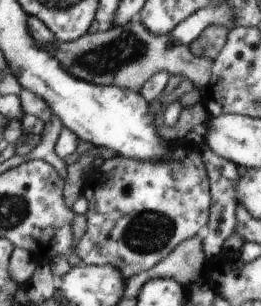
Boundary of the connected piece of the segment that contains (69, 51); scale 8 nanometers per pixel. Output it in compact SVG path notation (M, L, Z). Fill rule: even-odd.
M137 19L131 20L125 26L102 27L94 34L85 34L83 38L76 41L59 42L45 44L43 48L48 51L69 72L69 74L83 79L88 83L96 83L101 86L113 86L121 90L131 90L132 88L143 88L145 82L157 72L167 72L169 75L180 74L189 79L195 88L201 89L212 78L212 60L209 58L199 58L194 55L189 46L179 46L174 43L169 35L154 35L144 23Z

